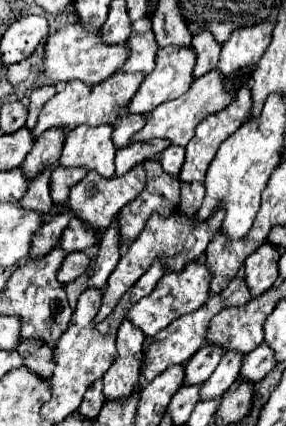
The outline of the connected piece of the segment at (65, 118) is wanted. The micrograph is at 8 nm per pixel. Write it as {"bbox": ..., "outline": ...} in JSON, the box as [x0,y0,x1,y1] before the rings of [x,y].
{"bbox":[31,71,147,149],"outline":[[[117,71],[113,73],[109,79],[97,83],[97,85],[83,85],[81,81],[69,81],[65,85],[65,89],[61,93],[57,93],[55,97],[51,97],[37,119],[37,125],[31,129],[31,137],[37,139],[41,133],[45,133],[47,129],[75,129],[77,125],[89,125],[89,127],[97,127],[97,125],[111,125],[113,127],[113,145],[117,149],[125,147],[127,141],[143,127],[143,121],[147,117],[135,117],[129,113],[123,113],[123,109],[127,109],[127,101],[131,101],[131,97],[135,95],[135,89],[139,87],[139,81],[143,81],[143,73],[123,73]]]}

